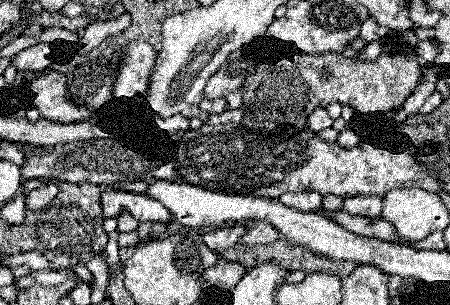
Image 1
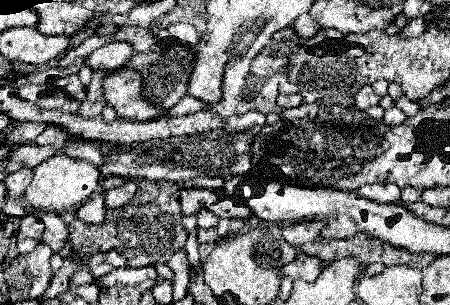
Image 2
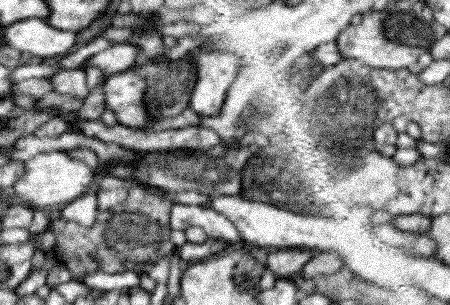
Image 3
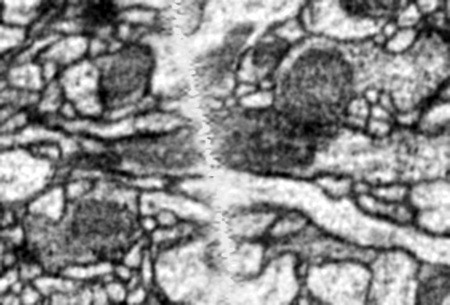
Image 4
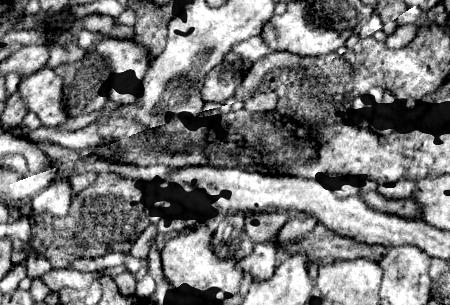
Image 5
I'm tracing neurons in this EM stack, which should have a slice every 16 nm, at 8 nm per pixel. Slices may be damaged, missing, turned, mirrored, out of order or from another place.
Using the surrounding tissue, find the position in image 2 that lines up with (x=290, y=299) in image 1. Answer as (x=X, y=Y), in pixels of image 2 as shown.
(x=371, y=291)

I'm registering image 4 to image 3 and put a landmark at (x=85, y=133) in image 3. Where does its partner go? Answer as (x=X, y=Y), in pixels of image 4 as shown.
(x=46, y=126)

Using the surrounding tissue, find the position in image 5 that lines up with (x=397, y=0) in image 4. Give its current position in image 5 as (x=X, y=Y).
(x=359, y=12)

